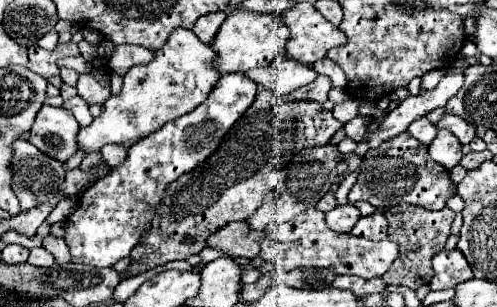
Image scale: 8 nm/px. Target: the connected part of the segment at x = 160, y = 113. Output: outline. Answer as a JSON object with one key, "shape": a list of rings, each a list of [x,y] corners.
{"shape":[[[174,29],[166,45],[156,51],[148,65],[136,65],[124,75],[120,95],[110,97],[104,103],[100,117],[96,117],[90,127],[80,129],[78,147],[86,153],[100,151],[106,143],[132,147],[138,139],[158,131],[164,123],[190,113],[208,99],[220,79],[220,73],[212,67],[214,59],[216,53],[212,47],[204,45],[192,31]]]}

